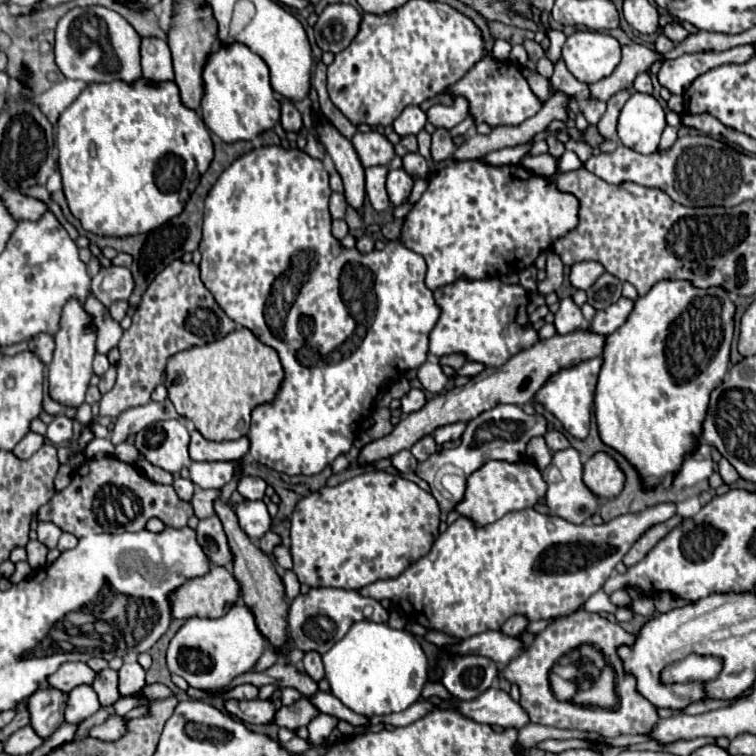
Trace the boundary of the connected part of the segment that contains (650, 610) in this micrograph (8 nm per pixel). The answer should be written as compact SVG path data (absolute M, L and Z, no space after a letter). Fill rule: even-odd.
M648 596L634 600L631 609L636 614L642 615L644 617L651 617L656 611L653 599Z

